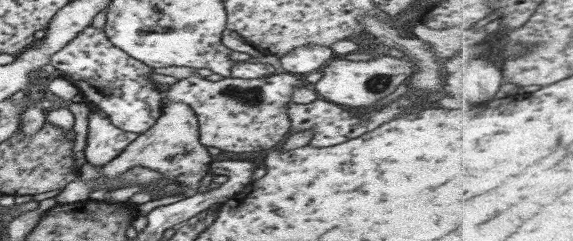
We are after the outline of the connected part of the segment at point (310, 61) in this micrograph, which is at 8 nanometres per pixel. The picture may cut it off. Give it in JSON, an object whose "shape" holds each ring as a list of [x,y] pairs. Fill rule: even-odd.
{"shape":[[[307,44],[293,48],[288,54],[278,56],[280,63],[278,69],[284,73],[303,77],[309,72],[319,71],[334,56],[330,47]]]}

